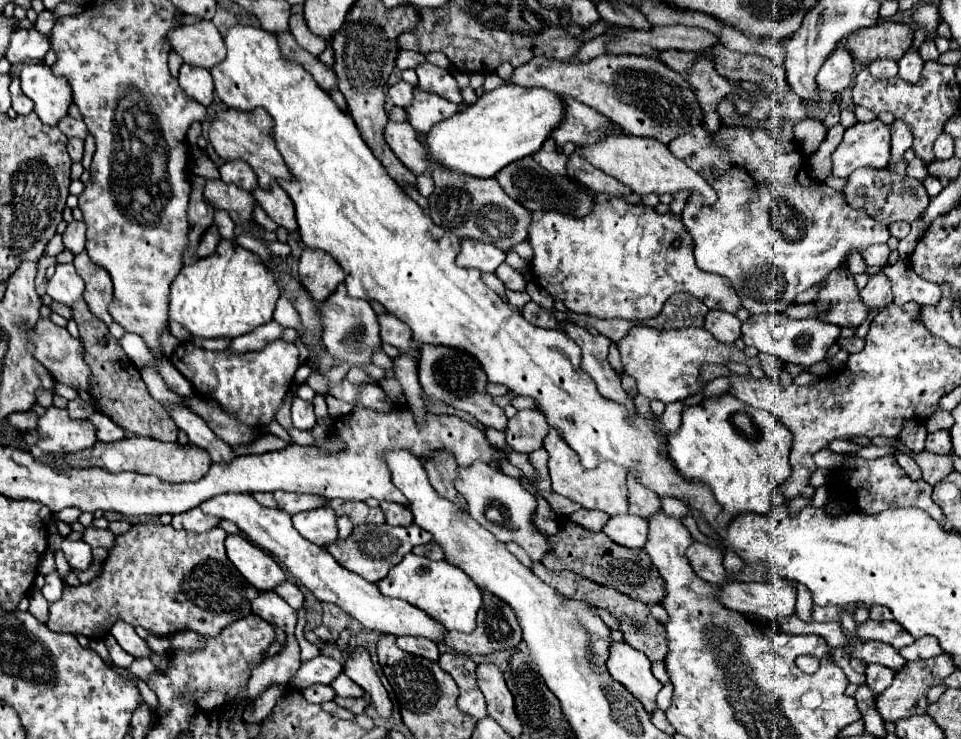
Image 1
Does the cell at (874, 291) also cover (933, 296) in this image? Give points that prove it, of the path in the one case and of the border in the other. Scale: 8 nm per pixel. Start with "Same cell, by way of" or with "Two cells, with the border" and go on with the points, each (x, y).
Two cells, with the border (882, 270), (883, 274), (887, 276), (888, 281), (892, 282), (892, 295), (894, 295), (894, 303)

